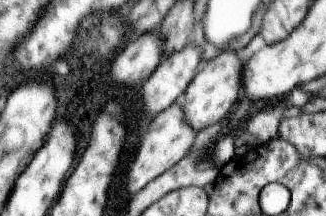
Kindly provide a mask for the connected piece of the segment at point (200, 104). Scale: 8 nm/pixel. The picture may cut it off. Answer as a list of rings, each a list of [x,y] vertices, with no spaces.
[[[224,49],[214,59],[208,60],[199,67],[193,80],[178,99],[183,107],[185,120],[196,133],[204,127],[219,122],[222,117],[228,116],[238,103],[242,91],[242,69],[243,64],[238,60],[236,52]]]

